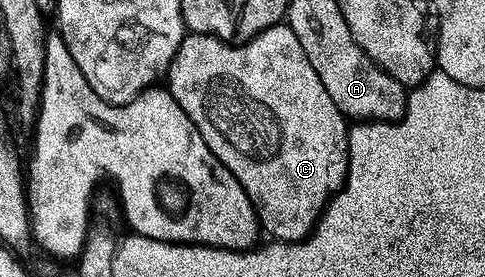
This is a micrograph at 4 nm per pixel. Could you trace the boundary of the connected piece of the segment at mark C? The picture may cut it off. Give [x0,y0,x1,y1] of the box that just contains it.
[166,22,350,243]

